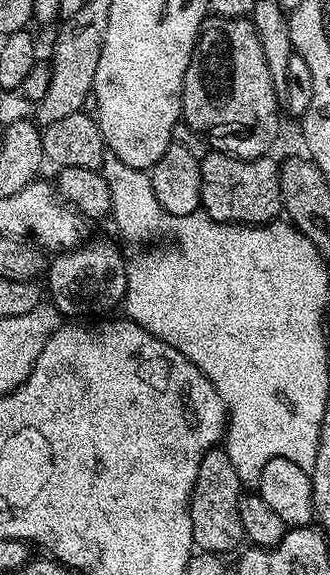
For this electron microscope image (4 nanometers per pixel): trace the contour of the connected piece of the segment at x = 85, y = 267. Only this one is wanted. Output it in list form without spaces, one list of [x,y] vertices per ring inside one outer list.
[[[85,240],[80,245],[58,253],[57,258],[48,263],[48,301],[57,313],[69,320],[85,320],[88,314],[105,316],[122,305],[127,292],[127,258],[113,242],[91,242]]]

